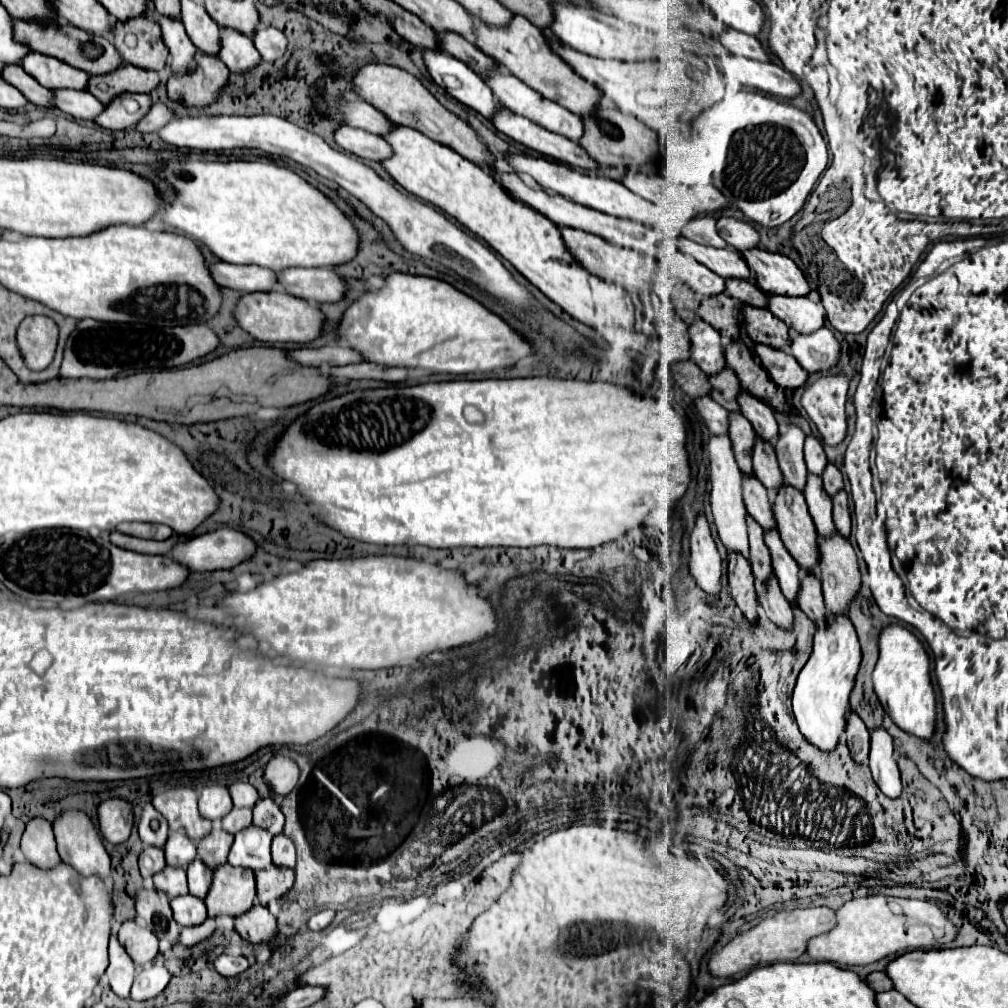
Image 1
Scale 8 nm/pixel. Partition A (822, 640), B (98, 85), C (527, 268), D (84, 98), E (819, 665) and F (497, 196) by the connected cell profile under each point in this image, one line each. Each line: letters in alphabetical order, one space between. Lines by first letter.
A E
B
C F
D

